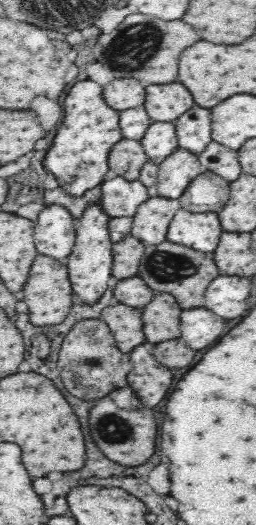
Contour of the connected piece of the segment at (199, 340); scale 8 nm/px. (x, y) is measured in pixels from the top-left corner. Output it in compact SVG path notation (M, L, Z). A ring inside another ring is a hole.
M208 308L182 310L180 330L182 330L182 338L194 350L202 350L202 348L214 344L222 336L224 320Z

